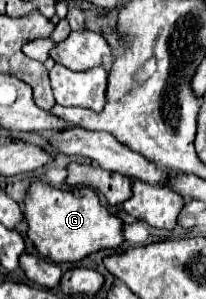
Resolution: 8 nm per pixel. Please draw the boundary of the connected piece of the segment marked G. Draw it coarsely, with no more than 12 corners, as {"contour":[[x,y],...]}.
{"contour":[[30,183],[26,235],[54,263],[118,249],[122,221],[88,187]]}

